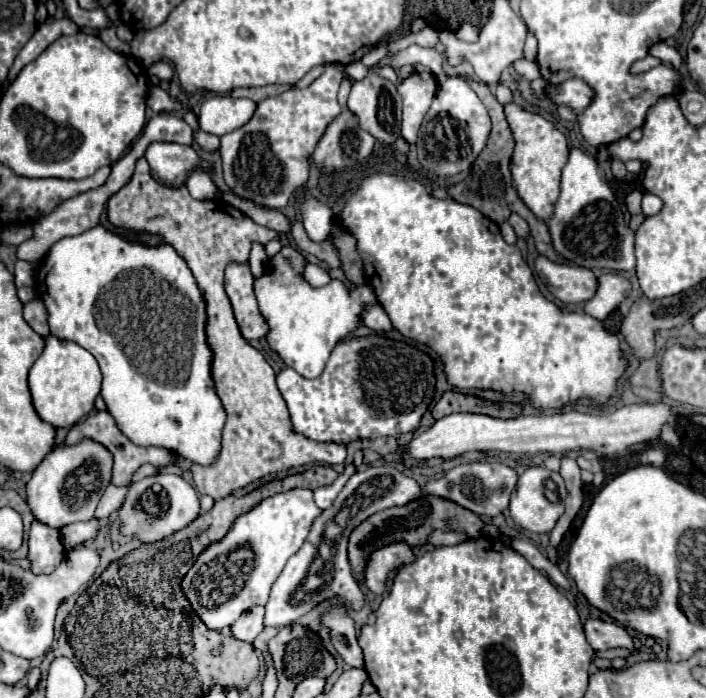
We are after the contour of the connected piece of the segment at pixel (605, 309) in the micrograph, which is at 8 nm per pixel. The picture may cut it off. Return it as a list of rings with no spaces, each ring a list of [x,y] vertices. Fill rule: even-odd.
[[[616,272],[598,276],[596,294],[584,304],[584,312],[596,320],[604,320],[630,294],[630,282]]]

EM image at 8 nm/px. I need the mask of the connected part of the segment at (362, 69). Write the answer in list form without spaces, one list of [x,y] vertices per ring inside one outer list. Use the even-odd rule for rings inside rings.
[[[352,62],[352,64],[348,64],[346,66],[346,74],[352,78],[352,80],[356,80],[356,78],[364,78],[364,74],[368,74],[368,66],[364,66],[362,62]]]

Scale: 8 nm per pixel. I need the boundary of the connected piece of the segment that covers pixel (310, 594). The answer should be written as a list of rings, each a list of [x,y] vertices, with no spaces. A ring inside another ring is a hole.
[[[374,466],[350,476],[350,480],[338,494],[332,508],[324,510],[322,516],[316,518],[312,534],[308,536],[304,546],[298,550],[298,554],[294,554],[288,560],[278,580],[272,584],[270,598],[264,604],[264,610],[266,610],[264,626],[280,626],[280,628],[290,626],[296,618],[312,610],[318,602],[332,596],[344,598],[356,610],[362,608],[364,598],[352,576],[348,556],[346,556],[350,532],[374,512],[390,508],[390,506],[404,506],[422,496],[424,494],[420,486],[416,484],[416,480],[404,476],[400,470],[392,466]]]

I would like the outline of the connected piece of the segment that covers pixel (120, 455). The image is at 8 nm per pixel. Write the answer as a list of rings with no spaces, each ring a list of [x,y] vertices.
[[[92,412],[90,416],[86,416],[84,420],[80,420],[76,426],[70,428],[68,436],[66,436],[66,444],[76,444],[82,438],[92,438],[100,444],[104,444],[112,454],[114,454],[114,470],[112,470],[112,484],[116,486],[124,486],[130,482],[132,474],[142,466],[142,464],[154,464],[154,466],[166,466],[168,462],[176,460],[172,452],[164,450],[164,448],[154,448],[154,446],[138,446],[134,442],[130,442],[118,428],[118,424],[114,422],[114,418],[108,412]]]

